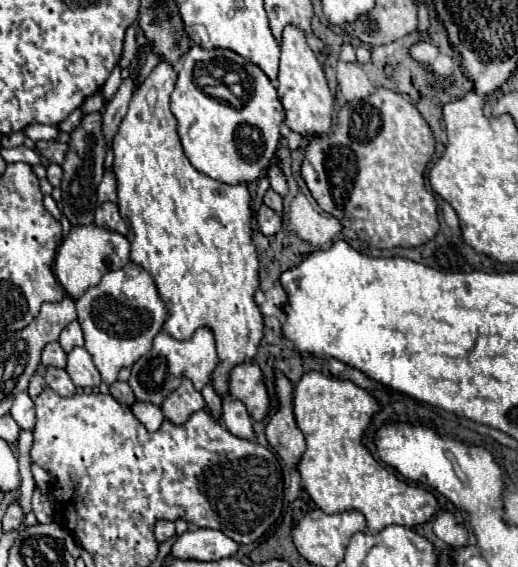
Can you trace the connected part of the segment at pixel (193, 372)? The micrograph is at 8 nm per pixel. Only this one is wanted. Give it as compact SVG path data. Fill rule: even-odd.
M199 328L191 340L175 340L165 332L159 332L153 340L153 348L143 354L131 368L129 386L139 402L149 402L161 406L161 402L181 384L183 378L191 380L195 390L203 390L209 384L211 372L217 368L219 358L215 352L215 338L209 328Z

